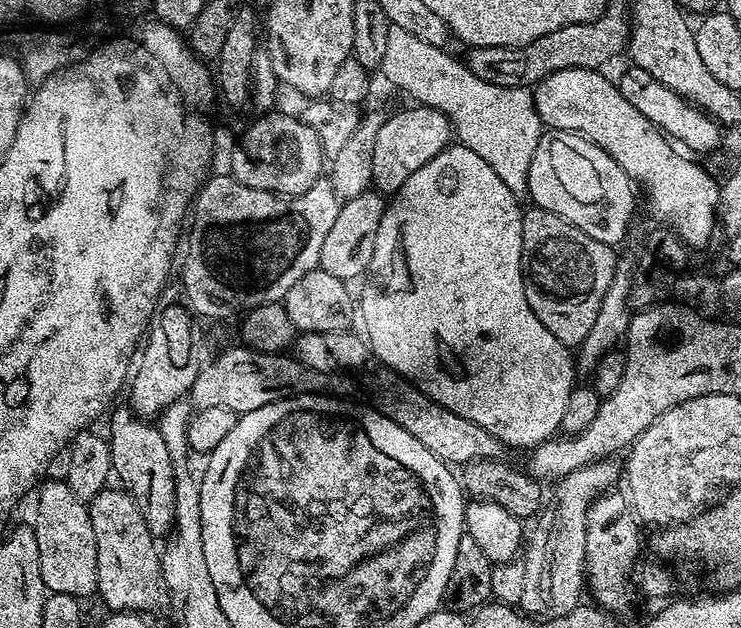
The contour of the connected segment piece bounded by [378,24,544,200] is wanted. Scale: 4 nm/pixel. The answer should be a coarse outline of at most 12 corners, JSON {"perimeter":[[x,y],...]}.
{"perimeter":[[392,24],[379,73],[448,116],[519,200],[544,125],[529,88],[483,82]]}

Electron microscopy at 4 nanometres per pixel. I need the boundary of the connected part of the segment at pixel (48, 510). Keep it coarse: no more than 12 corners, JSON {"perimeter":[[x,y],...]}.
{"perimeter":[[67,479],[38,488],[34,521],[48,592],[96,592],[88,505]]}

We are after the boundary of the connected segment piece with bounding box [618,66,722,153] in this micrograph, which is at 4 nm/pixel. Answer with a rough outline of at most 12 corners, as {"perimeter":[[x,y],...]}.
{"perimeter":[[628,66],[622,98],[689,153],[719,146],[721,125]]}

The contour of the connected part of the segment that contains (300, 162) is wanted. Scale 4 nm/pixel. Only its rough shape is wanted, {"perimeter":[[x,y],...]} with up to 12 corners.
{"perimeter":[[268,110],[237,139],[231,175],[301,196],[326,157],[299,115]]}

